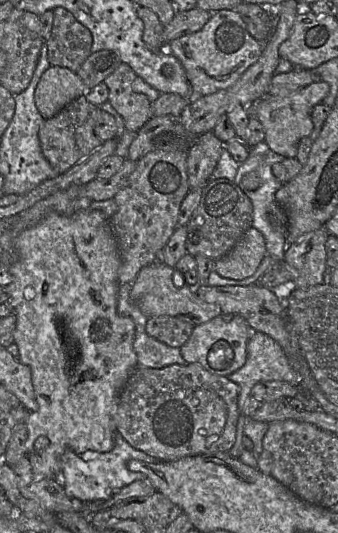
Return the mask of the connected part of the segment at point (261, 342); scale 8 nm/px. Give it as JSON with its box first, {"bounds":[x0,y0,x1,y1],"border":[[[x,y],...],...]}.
{"bounds":[227,331,299,416],"border":[[[252,331],[247,344],[245,364],[227,376],[228,380],[239,386],[238,409],[240,416],[252,388],[261,382],[286,382],[299,386],[298,374],[282,347],[265,333]]]}

